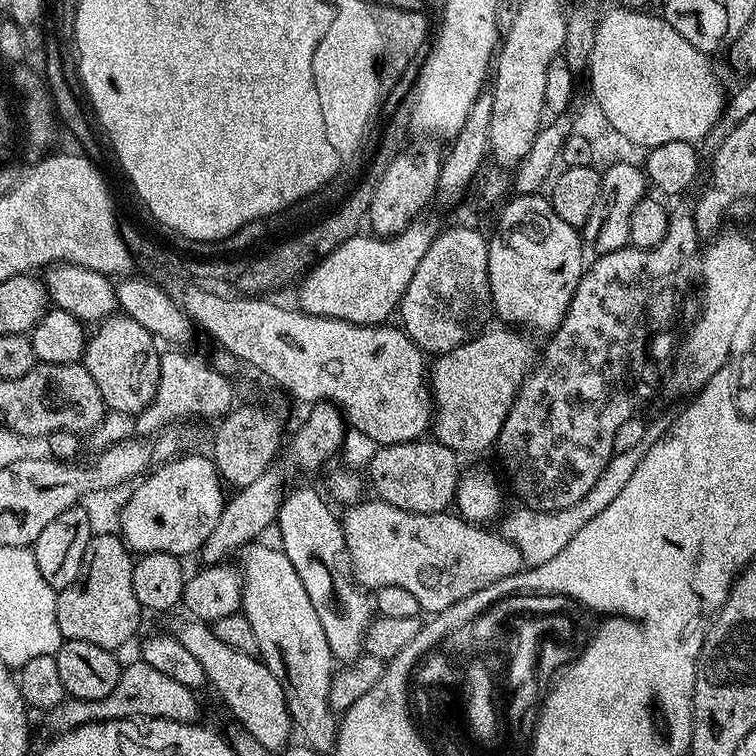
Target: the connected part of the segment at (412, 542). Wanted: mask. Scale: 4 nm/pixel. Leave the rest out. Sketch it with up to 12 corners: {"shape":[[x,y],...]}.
{"shape":[[379,498],[342,516],[352,578],[435,614],[525,567],[499,531]]}

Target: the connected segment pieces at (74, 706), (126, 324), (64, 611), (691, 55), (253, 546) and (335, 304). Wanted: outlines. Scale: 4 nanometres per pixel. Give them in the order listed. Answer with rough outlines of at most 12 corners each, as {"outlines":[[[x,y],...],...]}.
{"outlines":[[[133,659],[97,700],[46,713],[53,733],[103,720],[201,719],[193,689]],[[113,314],[84,346],[105,405],[128,417],[158,390],[161,349]],[[93,535],[56,594],[64,640],[120,647],[140,628],[134,553]],[[605,11],[586,76],[645,150],[724,113],[709,53],[663,15]],[[279,547],[238,553],[242,611],[297,733],[336,747],[334,657]],[[438,228],[359,234],[299,281],[299,311],[383,325]]]}

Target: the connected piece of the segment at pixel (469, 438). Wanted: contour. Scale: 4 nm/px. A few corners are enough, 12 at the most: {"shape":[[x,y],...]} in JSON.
{"shape":[[499,327],[430,364],[431,431],[495,445],[538,356]]}

